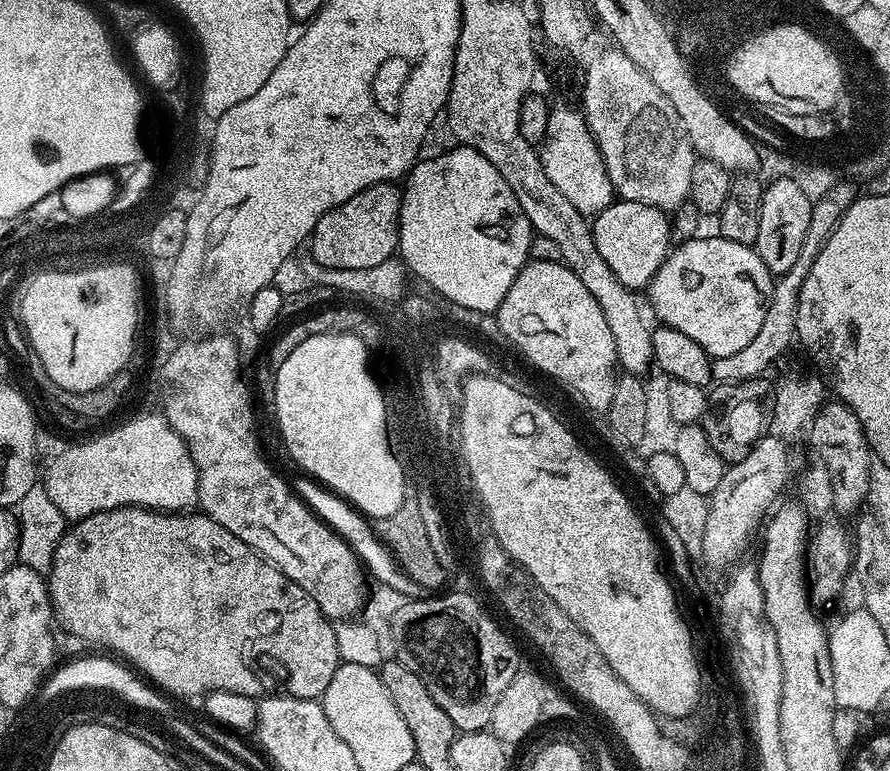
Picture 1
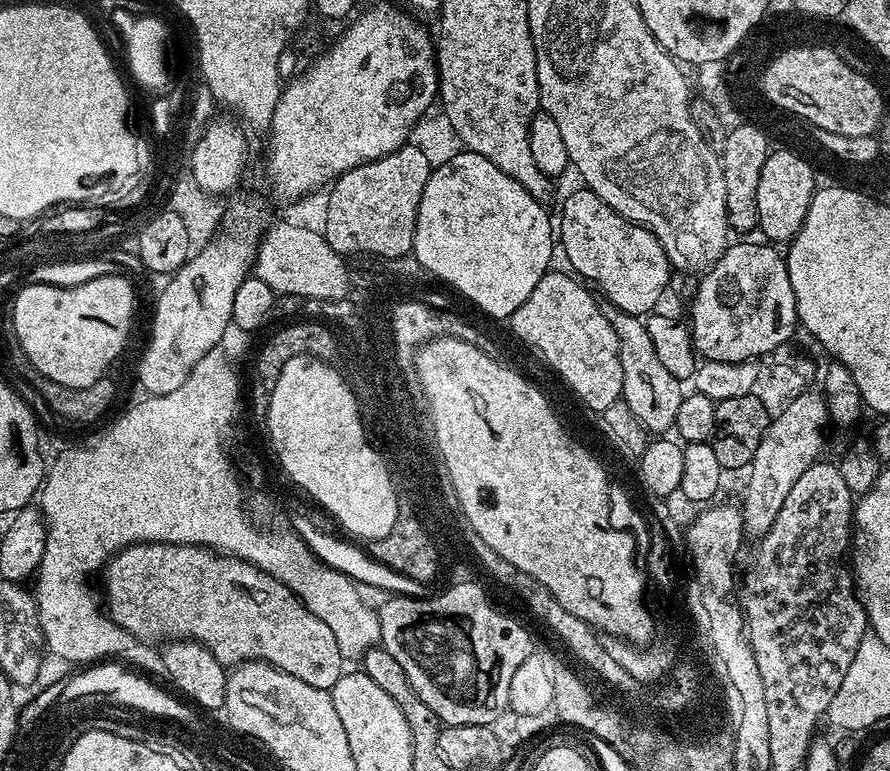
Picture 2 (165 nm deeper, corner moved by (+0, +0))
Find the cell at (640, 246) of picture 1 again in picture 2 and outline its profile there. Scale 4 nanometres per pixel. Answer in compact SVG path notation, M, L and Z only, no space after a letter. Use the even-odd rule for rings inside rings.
M583 186L577 188L577 192L572 192L565 198L564 205L560 208L560 220L558 216L558 244L559 247L560 244L564 247L564 256L569 264L567 267L581 281L591 285L601 297L604 295L603 299L618 310L638 317L651 313L655 309L652 307L669 291L670 265L658 238L641 224L626 219L610 206L606 206L606 202L602 202L598 194L594 194L589 188Z

